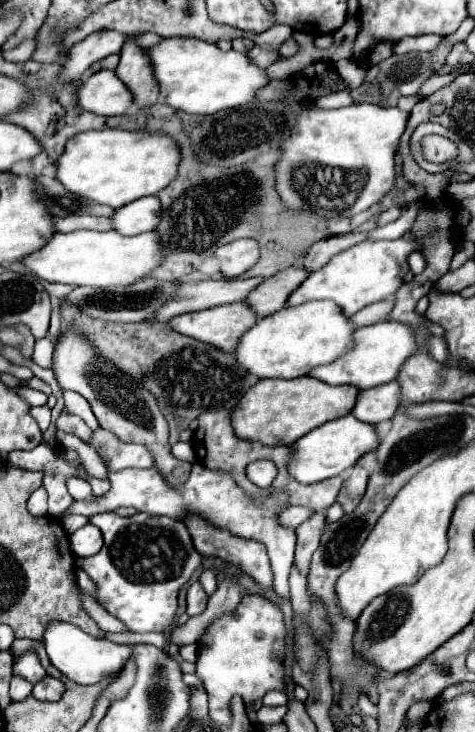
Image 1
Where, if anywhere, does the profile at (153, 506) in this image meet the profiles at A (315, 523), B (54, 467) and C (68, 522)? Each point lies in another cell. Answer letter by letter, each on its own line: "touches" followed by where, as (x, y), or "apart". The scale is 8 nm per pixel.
A: touches (295, 545)
B: touches (67, 508)
C: touches (76, 514)

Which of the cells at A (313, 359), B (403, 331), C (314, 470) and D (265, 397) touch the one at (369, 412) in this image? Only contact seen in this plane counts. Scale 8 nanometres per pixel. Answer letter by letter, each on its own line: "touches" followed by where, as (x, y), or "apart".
A: apart
B: touches (378, 385)
C: touches (363, 420)
D: touches (355, 401)

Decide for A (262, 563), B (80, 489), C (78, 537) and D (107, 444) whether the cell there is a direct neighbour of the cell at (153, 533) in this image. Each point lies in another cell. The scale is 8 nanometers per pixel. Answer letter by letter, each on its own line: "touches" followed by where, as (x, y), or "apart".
A: touches (191, 538)
B: apart
C: touches (102, 541)
D: apart

